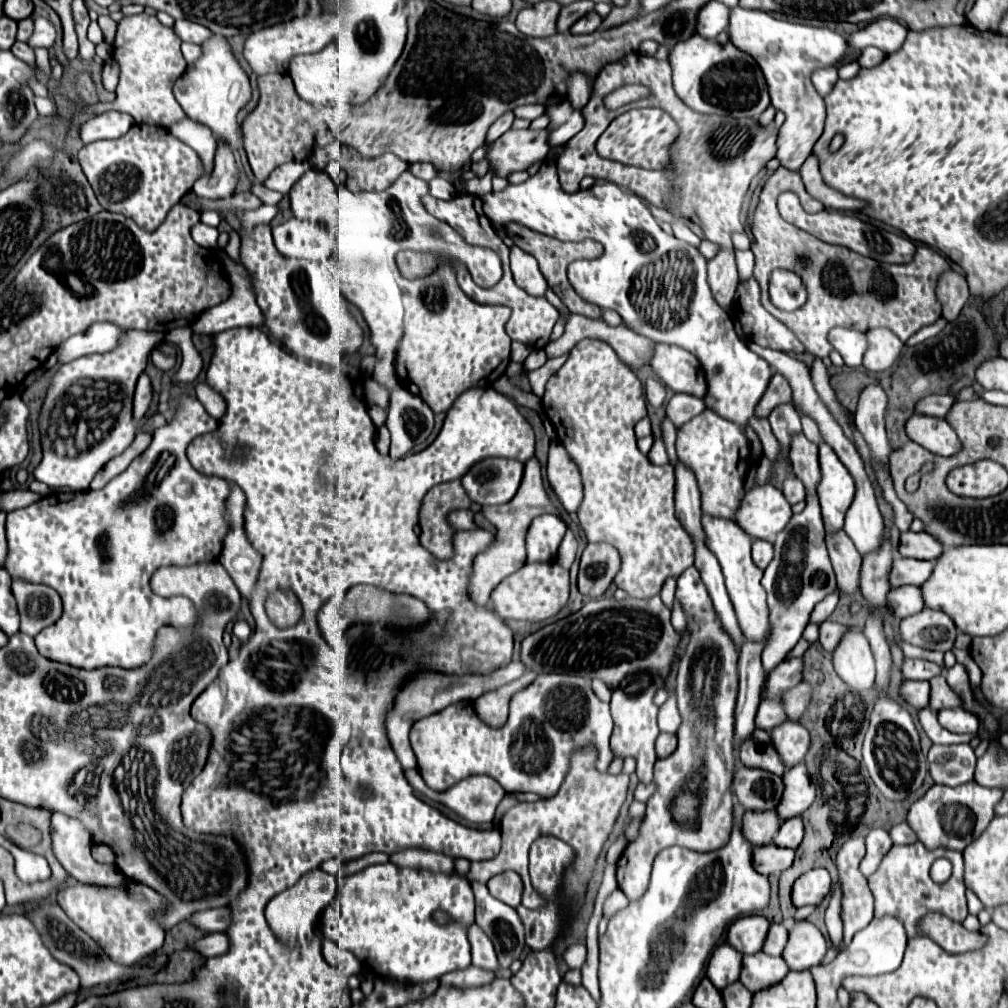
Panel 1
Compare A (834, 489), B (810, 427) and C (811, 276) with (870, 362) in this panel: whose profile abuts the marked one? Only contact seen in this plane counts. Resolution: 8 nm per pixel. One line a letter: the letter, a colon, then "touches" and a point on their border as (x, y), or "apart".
A: apart
B: apart
C: touches (890, 330)

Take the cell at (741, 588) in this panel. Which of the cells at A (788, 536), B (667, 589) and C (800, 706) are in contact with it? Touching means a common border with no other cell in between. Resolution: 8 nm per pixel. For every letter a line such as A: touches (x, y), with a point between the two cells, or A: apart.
A: touches (766, 605)
B: apart
C: apart

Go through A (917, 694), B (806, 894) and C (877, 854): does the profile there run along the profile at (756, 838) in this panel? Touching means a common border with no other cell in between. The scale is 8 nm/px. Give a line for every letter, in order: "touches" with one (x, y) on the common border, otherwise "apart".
A: apart
B: apart
C: apart

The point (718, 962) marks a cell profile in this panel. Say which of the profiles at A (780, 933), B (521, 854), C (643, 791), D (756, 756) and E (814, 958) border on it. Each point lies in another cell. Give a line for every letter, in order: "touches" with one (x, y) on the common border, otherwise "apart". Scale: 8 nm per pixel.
A: apart
B: apart
C: apart
D: apart
E: apart

